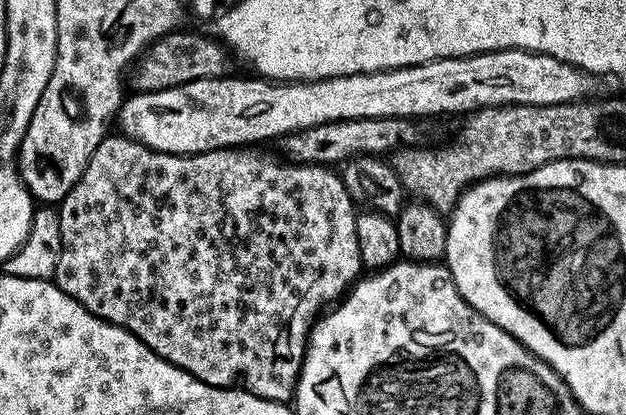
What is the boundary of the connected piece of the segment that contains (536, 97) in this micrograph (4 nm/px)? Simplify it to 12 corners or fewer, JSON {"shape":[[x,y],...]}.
{"shape":[[522,48],[308,82],[226,74],[133,92],[156,152],[261,146],[355,118],[596,97]]}

